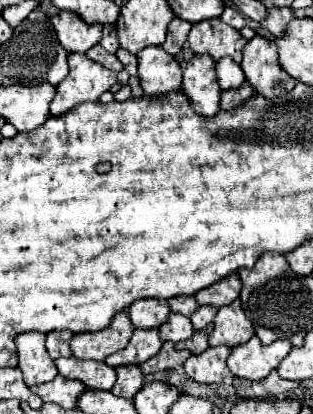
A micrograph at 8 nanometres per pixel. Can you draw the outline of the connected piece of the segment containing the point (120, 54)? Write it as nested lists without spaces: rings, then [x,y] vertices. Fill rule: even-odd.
[[[119,48],[117,50],[117,58],[121,60],[121,64],[125,66],[125,70],[131,74],[131,76],[135,76],[137,74],[137,57],[133,56],[131,52],[127,52],[127,50],[123,50],[123,48]]]

